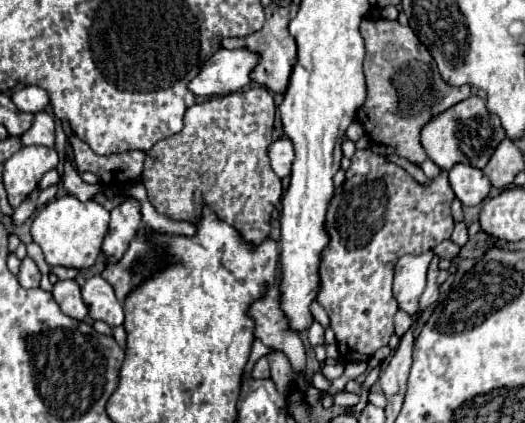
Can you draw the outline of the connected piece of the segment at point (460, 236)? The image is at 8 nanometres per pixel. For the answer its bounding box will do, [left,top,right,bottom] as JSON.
[450,221,469,247]

